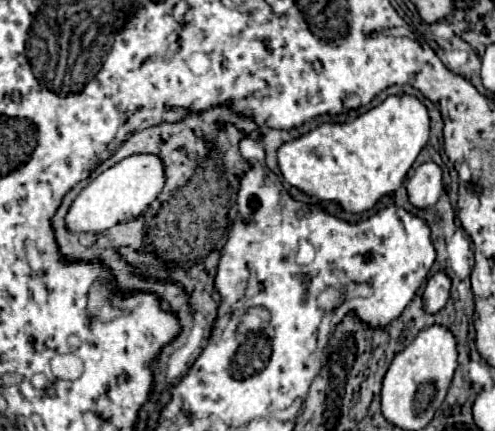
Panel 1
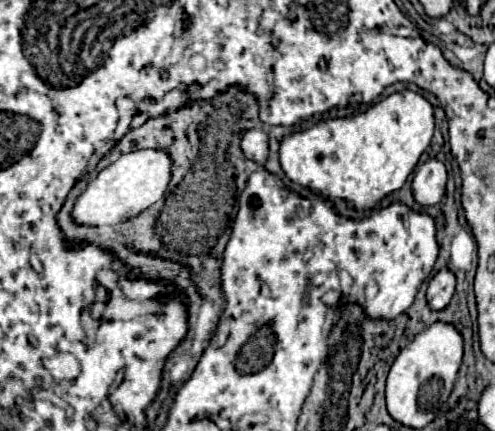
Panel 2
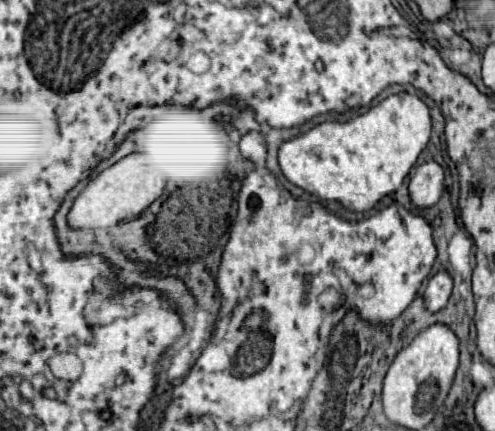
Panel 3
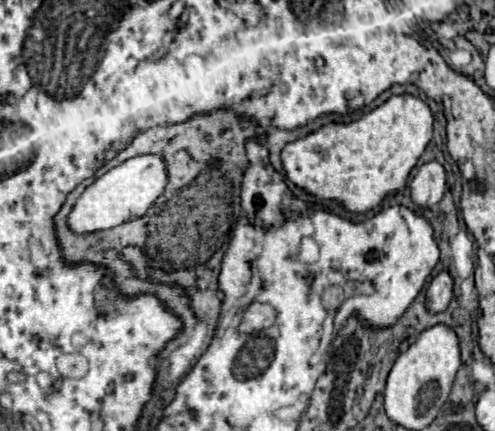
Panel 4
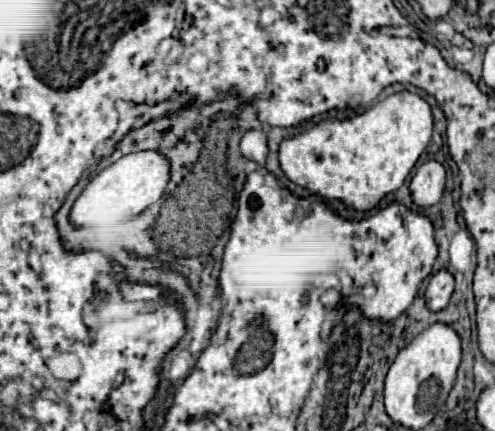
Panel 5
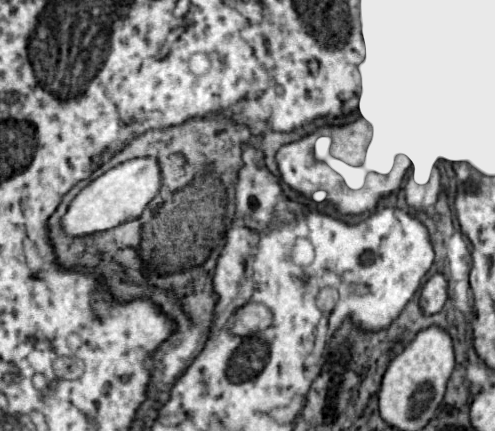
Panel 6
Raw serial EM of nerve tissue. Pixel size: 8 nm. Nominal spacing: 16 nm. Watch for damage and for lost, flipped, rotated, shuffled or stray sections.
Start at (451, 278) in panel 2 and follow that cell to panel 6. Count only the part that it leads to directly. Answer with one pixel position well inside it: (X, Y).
(433, 297)

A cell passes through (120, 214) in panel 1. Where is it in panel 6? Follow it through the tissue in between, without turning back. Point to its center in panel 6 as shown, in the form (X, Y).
(117, 197)

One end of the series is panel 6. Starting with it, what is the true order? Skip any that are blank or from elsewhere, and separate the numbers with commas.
6, 4, 1, 3, 5, 2

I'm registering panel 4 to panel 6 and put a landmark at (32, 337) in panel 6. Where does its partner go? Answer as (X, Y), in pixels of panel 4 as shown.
(37, 336)

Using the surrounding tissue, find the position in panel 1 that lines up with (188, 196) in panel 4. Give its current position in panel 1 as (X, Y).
(183, 197)

